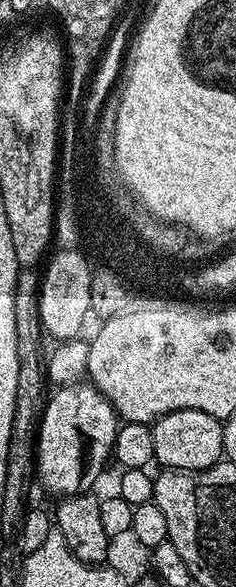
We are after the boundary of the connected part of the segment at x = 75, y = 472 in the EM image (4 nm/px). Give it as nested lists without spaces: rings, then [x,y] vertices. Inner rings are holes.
[[[82,382],[72,384],[66,388],[57,388],[48,397],[45,412],[41,416],[41,423],[37,429],[35,441],[35,476],[51,495],[56,498],[76,496],[89,479],[97,480],[105,463],[110,463],[113,455],[113,443],[119,427],[119,417],[102,392],[93,387],[92,383]]]

